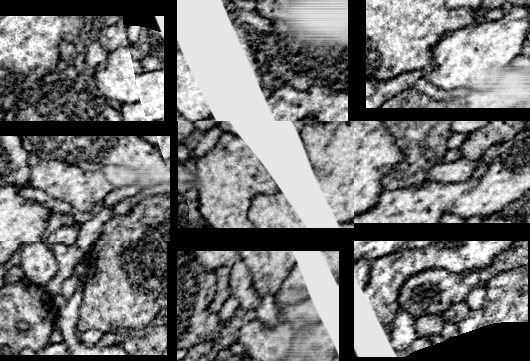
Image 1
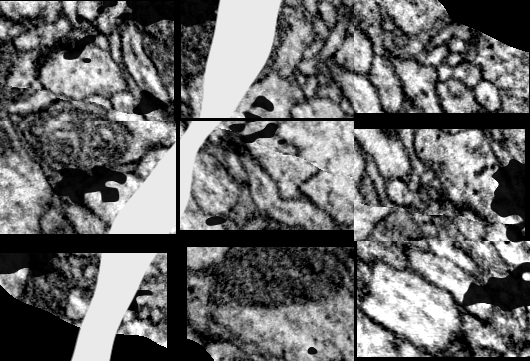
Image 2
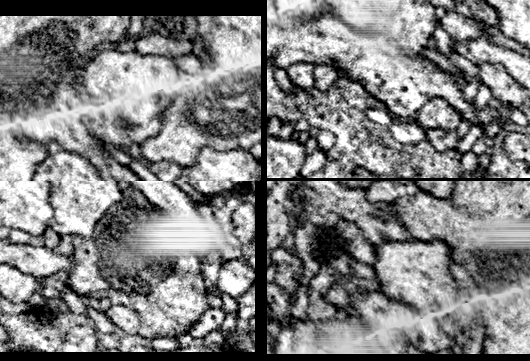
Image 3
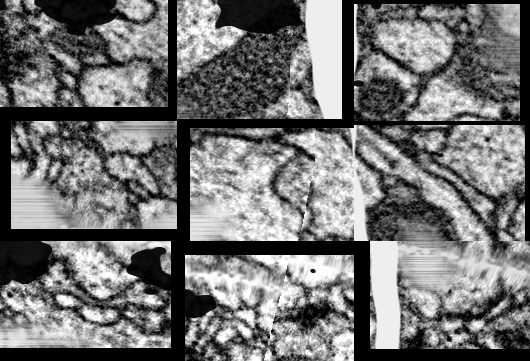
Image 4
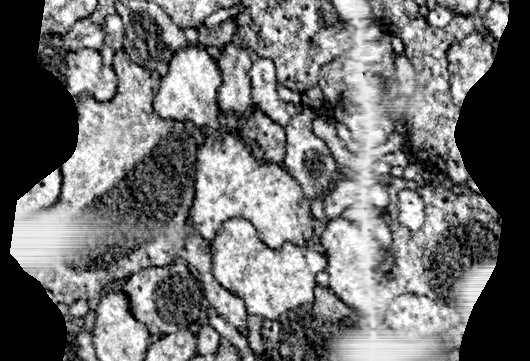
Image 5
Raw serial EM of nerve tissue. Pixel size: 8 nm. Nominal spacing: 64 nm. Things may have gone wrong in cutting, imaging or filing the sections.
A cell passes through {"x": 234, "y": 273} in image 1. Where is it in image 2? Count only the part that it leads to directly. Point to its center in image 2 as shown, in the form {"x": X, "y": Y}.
{"x": 331, "y": 91}

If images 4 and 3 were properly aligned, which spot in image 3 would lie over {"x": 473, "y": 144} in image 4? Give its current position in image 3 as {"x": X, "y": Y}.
{"x": 202, "y": 172}

